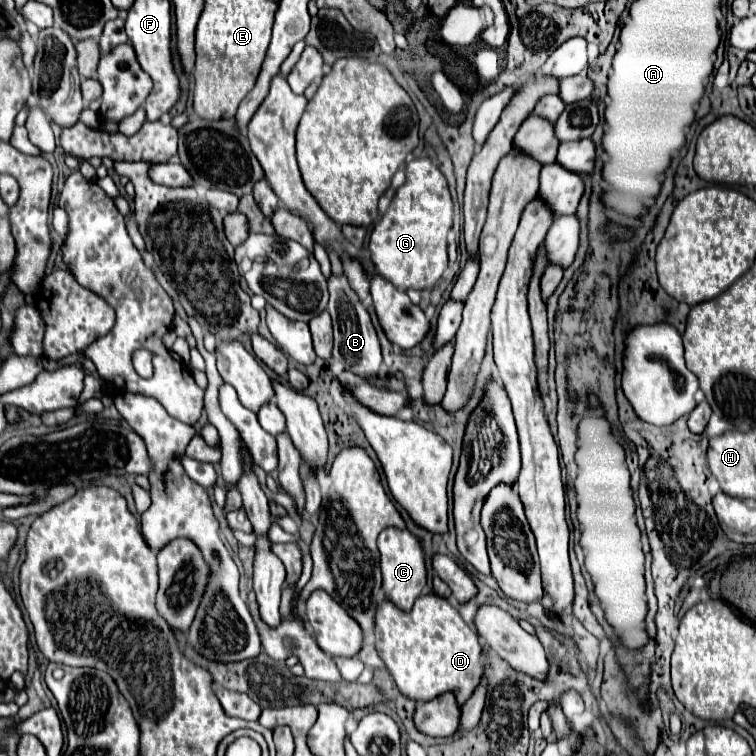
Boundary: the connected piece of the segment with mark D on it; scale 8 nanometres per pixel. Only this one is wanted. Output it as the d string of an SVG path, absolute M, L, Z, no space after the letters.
M437 594L419 596L409 612L383 600L375 614L375 648L399 690L413 700L431 700L441 692L455 690L459 704L463 704L483 672L477 632L461 618L459 610Z

